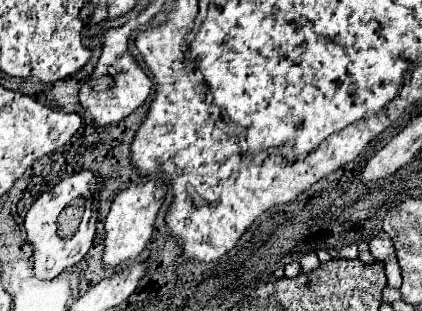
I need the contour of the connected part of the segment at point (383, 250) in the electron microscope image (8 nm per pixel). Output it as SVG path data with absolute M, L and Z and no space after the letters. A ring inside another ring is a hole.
M386 233L374 237L368 245L370 245L370 253L372 253L374 259L378 259L378 261L388 261L388 257L394 255L392 239L390 239Z

